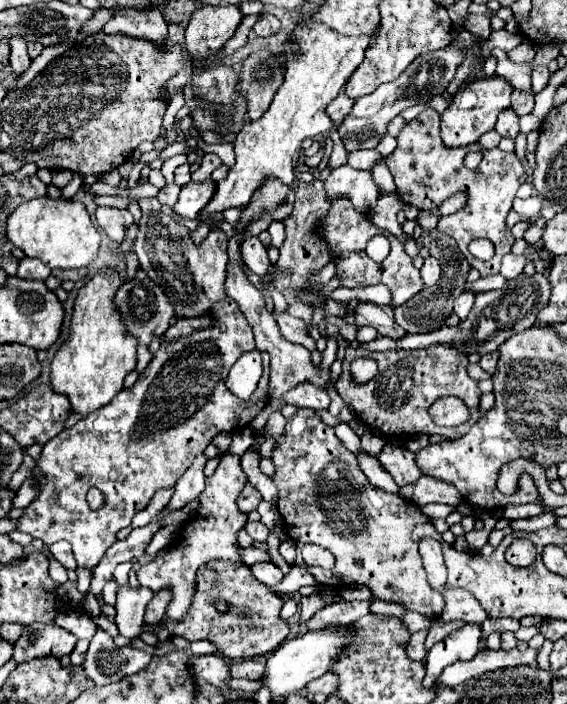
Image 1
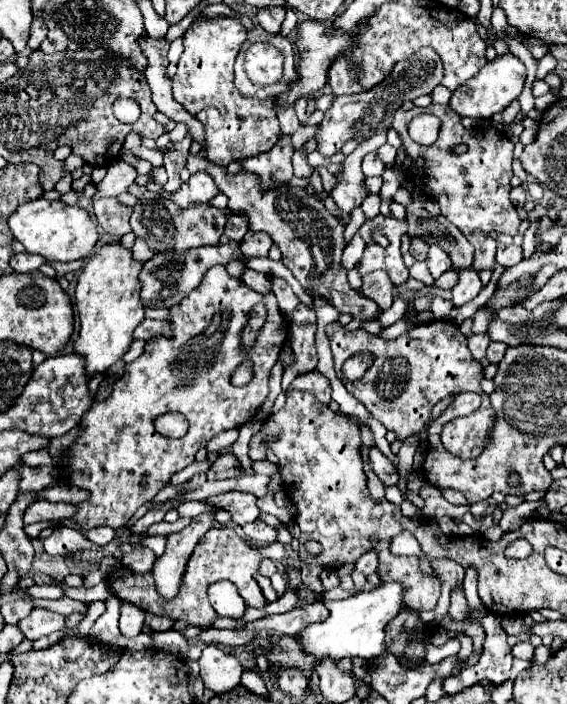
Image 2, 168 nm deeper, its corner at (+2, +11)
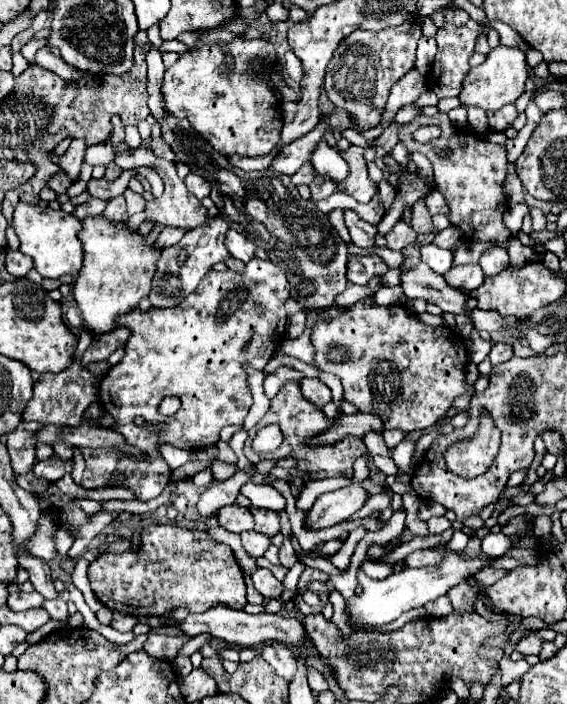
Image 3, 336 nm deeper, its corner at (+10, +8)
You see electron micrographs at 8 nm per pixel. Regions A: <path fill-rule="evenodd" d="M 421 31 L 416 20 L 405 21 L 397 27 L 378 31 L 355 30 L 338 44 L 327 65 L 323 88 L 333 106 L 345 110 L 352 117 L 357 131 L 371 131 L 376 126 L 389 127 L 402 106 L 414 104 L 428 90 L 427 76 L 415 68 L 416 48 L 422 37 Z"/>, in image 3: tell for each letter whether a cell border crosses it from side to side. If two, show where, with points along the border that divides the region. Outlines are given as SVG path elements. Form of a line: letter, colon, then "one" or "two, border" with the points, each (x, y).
A: two, border (414, 67), (390, 88), (380, 125)

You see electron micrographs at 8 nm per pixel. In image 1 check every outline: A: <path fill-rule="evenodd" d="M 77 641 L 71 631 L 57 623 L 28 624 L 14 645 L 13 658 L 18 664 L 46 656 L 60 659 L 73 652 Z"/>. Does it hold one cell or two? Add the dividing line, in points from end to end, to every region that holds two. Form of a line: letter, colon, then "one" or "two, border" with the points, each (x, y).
A: one

